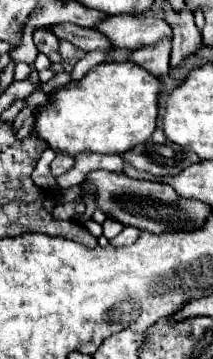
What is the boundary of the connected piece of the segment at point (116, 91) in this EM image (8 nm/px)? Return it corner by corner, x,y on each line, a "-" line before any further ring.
100,63
76,83
54,91
50,103
40,107
32,135
46,141
52,149
68,155
112,153
122,155
152,137
158,119
158,95
162,81
148,75
136,63

